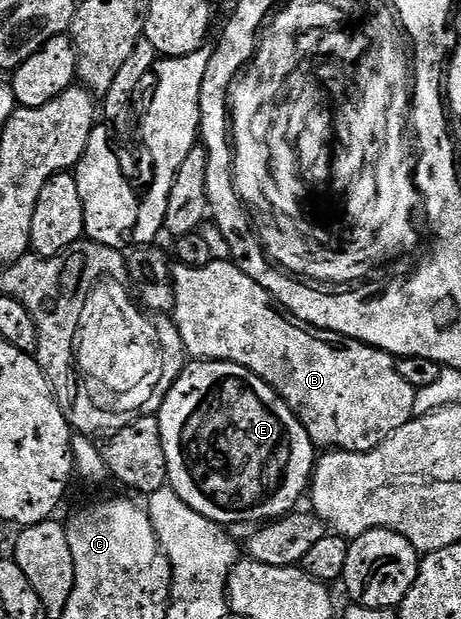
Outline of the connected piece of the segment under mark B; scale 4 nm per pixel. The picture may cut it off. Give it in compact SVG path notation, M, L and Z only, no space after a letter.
M214 259L206 267L198 267L197 269L191 269L188 265L177 264L172 275L172 295L174 300L170 316L176 322L176 330L184 344L185 354L197 361L229 361L238 367L246 367L246 371L258 375L258 379L262 379L275 393L284 398L284 402L288 404L290 411L302 423L306 435L310 435L312 444L321 450L368 453L372 449L377 449L390 435L394 435L394 431L398 431L407 421L412 420L417 389L398 373L397 358L393 357L391 353L383 353L381 349L376 349L372 345L355 341L353 337L344 337L340 333L328 333L325 329L315 330L305 325L303 321L297 321L291 316L285 315L278 308L273 297L257 281L250 279L250 275L243 273L236 266L235 261Z

